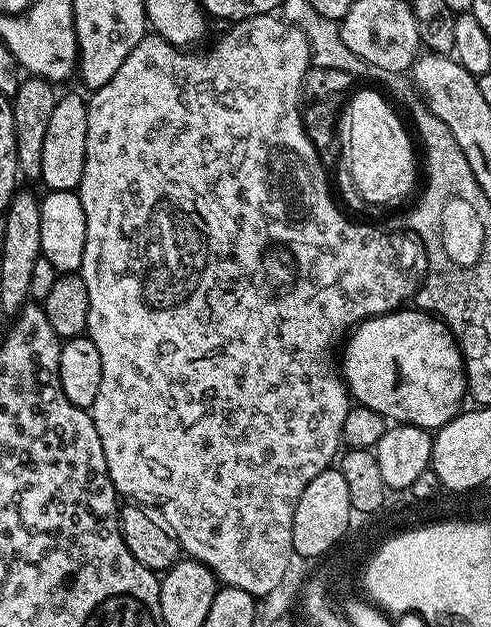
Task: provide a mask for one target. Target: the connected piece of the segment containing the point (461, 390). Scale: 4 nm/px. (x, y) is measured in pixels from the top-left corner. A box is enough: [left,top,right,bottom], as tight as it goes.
[340,309,467,429]

